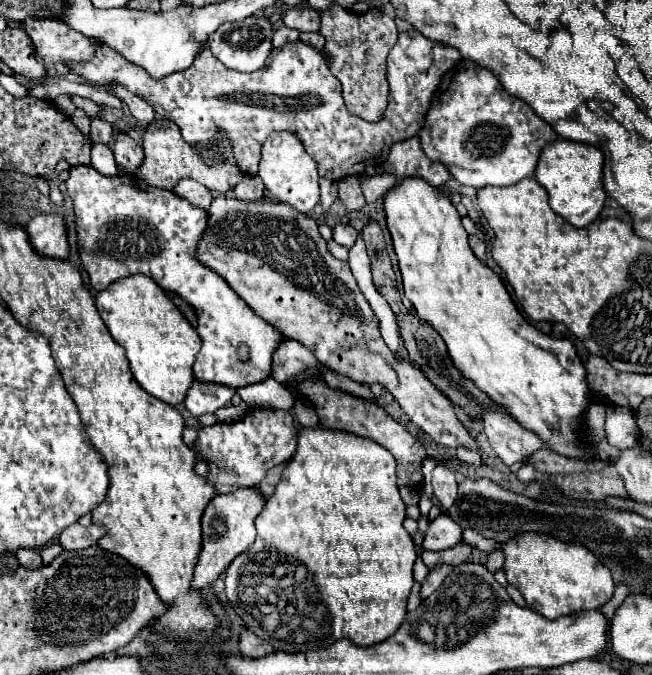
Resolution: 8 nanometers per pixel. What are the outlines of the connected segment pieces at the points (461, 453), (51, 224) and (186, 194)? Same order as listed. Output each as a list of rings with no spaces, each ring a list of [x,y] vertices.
[[[464,446],[456,448],[456,456],[466,464],[480,464],[480,454],[476,450],[468,450]]]
[[[38,214],[30,220],[26,232],[36,254],[56,260],[68,258],[66,226],[62,214]]]
[[[192,180],[180,182],[180,186],[176,186],[174,194],[178,194],[180,198],[186,198],[192,206],[198,206],[202,210],[208,210],[214,200],[214,194],[206,186],[200,186],[198,182],[192,182]]]

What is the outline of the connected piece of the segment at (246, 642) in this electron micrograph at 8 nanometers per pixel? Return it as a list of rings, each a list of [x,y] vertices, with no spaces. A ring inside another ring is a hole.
[[[242,630],[242,634],[240,634],[240,650],[242,650],[242,654],[246,658],[262,658],[262,656],[268,656],[270,652],[276,652],[268,642],[260,640],[250,630]]]

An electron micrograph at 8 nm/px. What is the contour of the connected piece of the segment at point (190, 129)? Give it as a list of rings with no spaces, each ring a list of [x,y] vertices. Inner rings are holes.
[[[416,28],[398,34],[394,54],[388,56],[388,108],[378,122],[366,122],[350,114],[342,100],[342,86],[330,72],[322,50],[300,40],[274,48],[264,68],[242,74],[226,68],[204,48],[196,62],[182,70],[168,74],[168,78],[152,78],[142,66],[132,66],[122,54],[100,40],[92,40],[94,56],[86,62],[68,62],[72,74],[86,82],[106,88],[108,84],[126,86],[132,94],[146,100],[154,112],[174,122],[188,144],[210,142],[216,136],[226,136],[232,142],[236,166],[244,174],[258,174],[260,148],[270,132],[292,130],[306,146],[306,152],[318,162],[318,172],[326,180],[342,180],[344,176],[360,176],[366,166],[380,166],[388,156],[392,144],[408,140],[424,126],[424,116],[430,98],[440,84],[440,78],[456,66],[462,58],[458,50],[436,44],[424,38]]]

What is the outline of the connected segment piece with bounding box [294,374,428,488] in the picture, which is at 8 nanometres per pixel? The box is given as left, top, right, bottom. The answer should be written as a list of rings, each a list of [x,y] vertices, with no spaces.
[[[318,374],[318,378],[310,378],[310,380],[298,382],[294,390],[296,390],[296,394],[298,394],[300,400],[308,400],[318,410],[316,414],[320,418],[322,428],[344,430],[344,432],[350,432],[350,434],[374,440],[380,446],[384,446],[386,450],[390,450],[394,454],[396,462],[398,462],[398,466],[396,466],[398,486],[408,486],[408,488],[420,488],[422,486],[424,476],[422,476],[420,468],[422,468],[422,460],[428,456],[426,448],[410,432],[406,432],[392,416],[388,416],[386,410],[380,408],[374,400],[352,396],[352,394],[348,394],[344,390],[338,390],[338,388],[330,388],[322,380],[320,374]]]

